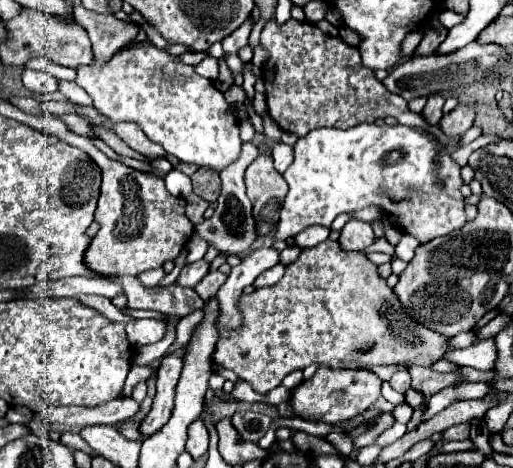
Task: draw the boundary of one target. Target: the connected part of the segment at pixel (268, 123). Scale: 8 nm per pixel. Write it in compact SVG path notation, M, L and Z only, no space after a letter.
M265 114L262 119L265 136L272 140L279 140L283 133L279 125L268 114Z

